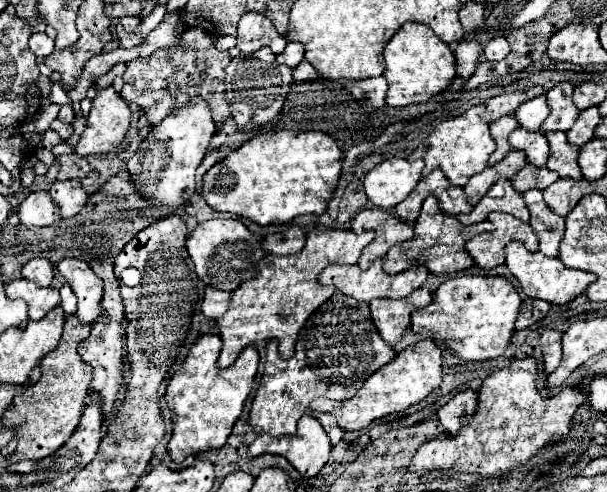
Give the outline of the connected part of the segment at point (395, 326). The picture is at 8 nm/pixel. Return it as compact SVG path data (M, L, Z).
M423 287L415 289L411 297L403 297L403 301L375 299L369 303L369 309L371 309L371 319L383 341L395 347L411 323L411 313L427 307L429 303L431 303L431 293L429 289Z

